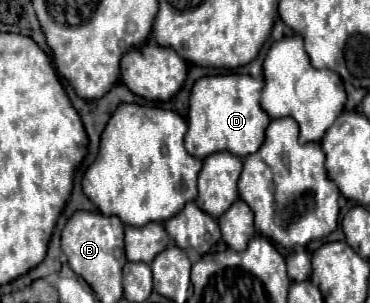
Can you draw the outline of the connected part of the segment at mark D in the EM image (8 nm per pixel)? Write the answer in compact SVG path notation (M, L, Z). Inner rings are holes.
M216 74L198 78L188 102L188 132L184 138L186 150L200 160L222 150L240 158L256 152L264 142L264 130L270 124L270 116L260 106L262 88L264 80L248 74Z

